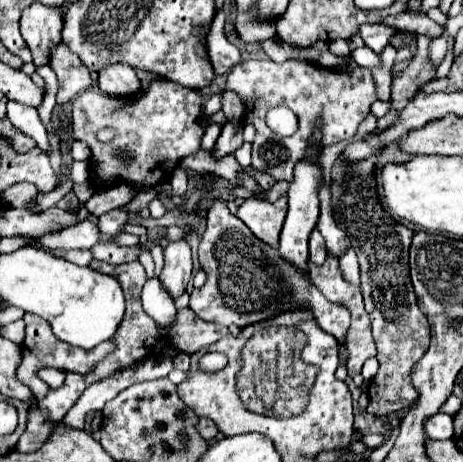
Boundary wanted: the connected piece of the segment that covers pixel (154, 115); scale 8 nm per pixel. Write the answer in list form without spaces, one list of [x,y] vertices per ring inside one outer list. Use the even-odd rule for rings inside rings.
[[[156,78],[150,82],[150,86],[132,98],[116,98],[108,96],[96,90],[84,90],[72,104],[72,138],[82,140],[90,146],[92,160],[90,160],[90,184],[94,192],[108,190],[116,186],[118,182],[128,182],[136,192],[156,188],[170,180],[172,172],[178,168],[182,158],[196,154],[200,150],[200,140],[204,136],[204,128],[200,126],[200,112],[202,112],[202,96],[194,88],[184,88],[180,84],[172,84],[172,80]],[[102,130],[112,130],[114,136],[108,142],[102,142],[98,134]],[[116,150],[130,150],[132,162],[128,166],[122,166],[120,160],[116,160]]]

